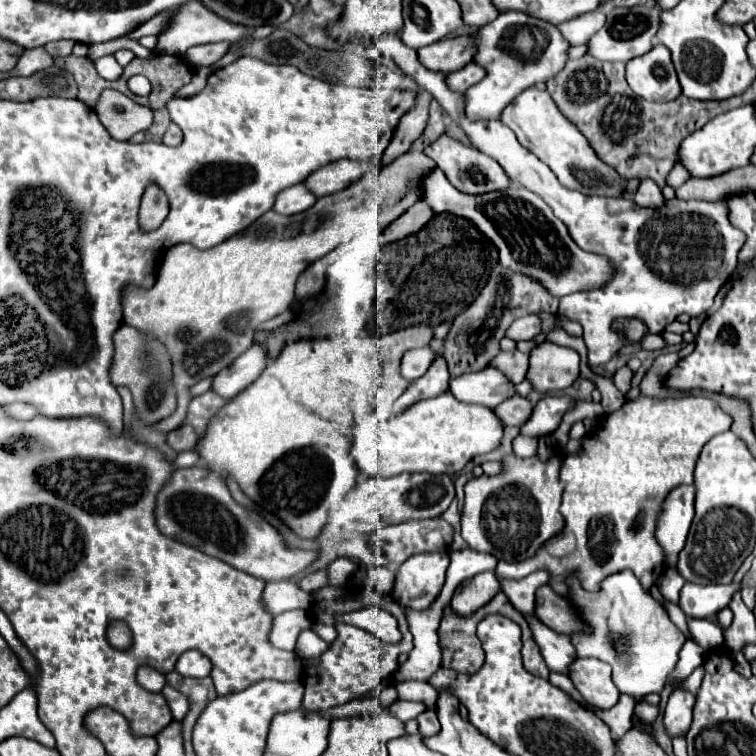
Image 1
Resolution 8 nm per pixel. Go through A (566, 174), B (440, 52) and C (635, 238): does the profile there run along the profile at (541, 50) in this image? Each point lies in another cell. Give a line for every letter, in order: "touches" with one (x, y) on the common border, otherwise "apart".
A: touches (514, 98)
B: touches (477, 46)
C: touches (473, 118)

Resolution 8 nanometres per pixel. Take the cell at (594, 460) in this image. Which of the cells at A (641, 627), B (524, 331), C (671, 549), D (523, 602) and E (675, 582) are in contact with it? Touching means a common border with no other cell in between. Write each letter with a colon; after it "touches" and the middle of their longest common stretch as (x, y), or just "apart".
A: touches (606, 578)
B: apart
C: touches (661, 515)
D: touches (526, 576)
E: touches (661, 575)

